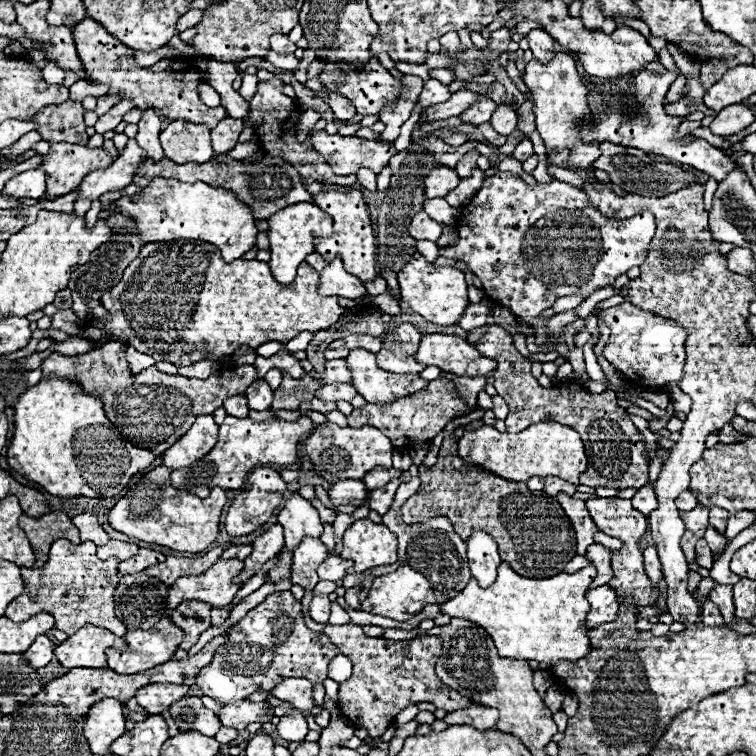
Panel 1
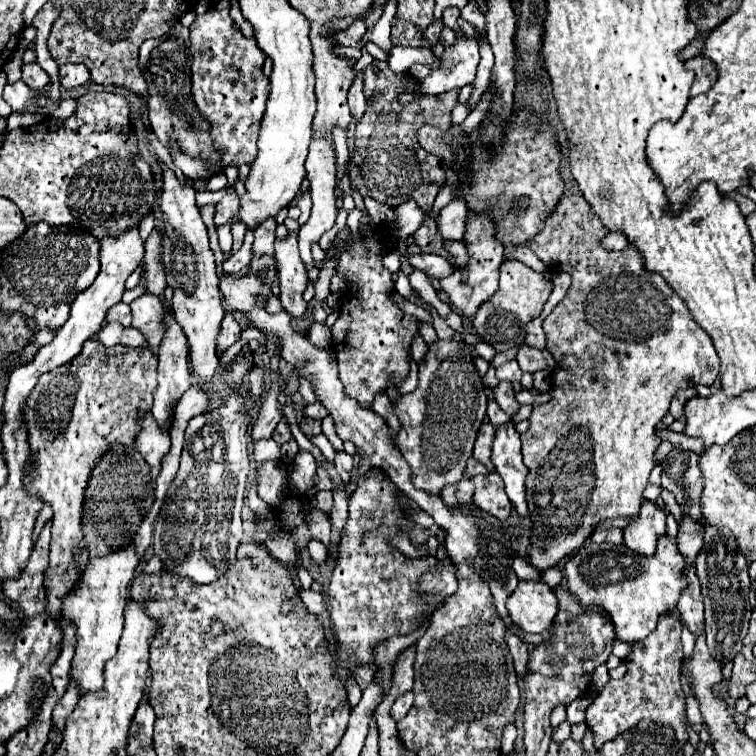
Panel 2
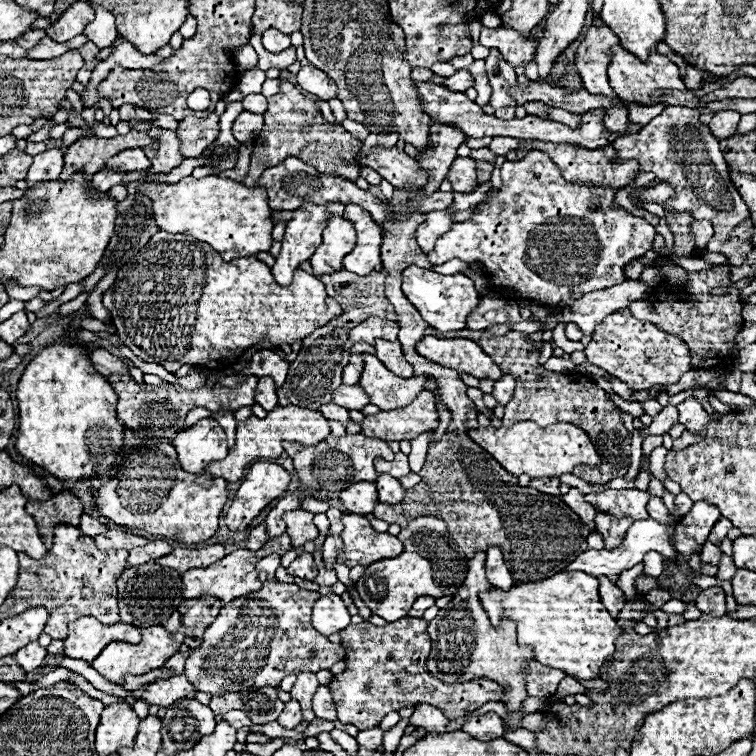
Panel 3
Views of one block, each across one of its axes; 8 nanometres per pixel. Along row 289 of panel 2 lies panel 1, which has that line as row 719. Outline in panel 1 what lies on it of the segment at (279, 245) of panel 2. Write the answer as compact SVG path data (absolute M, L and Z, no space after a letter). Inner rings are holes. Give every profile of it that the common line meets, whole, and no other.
M290 708L286 712L286 716L280 718L280 722L276 726L276 732L278 732L280 738L284 738L288 742L304 742L306 734L308 734L306 718L296 708Z

